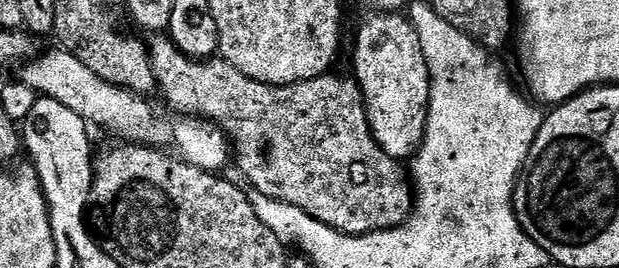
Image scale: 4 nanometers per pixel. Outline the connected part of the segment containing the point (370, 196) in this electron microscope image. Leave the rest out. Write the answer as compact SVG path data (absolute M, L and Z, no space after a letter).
M158 34L153 37L154 41L149 41L148 55L151 62L151 68L154 71L153 83L158 83L162 87L162 92L166 95L166 100L171 109L175 113L187 117L197 117L199 120L209 120L212 124L217 124L227 137L232 141L232 156L238 160L238 168L242 171L242 176L247 181L249 187L260 190L260 194L264 194L273 200L279 200L285 204L296 206L300 210L304 210L312 218L316 218L320 222L324 222L328 226L332 226L337 232L343 232L349 236L363 236L369 232L383 232L389 228L399 228L410 216L414 210L415 193L412 191L411 181L408 179L408 172L401 168L403 166L397 159L390 157L377 144L370 132L369 120L366 117L365 102L362 100L362 92L358 86L358 82L354 78L341 80L335 74L327 74L317 76L308 82L300 82L299 84L265 84L264 82L256 82L252 78L248 78L244 74L240 74L240 70L236 70L236 66L232 66L221 58L211 58L209 60L193 60L191 56L185 54L170 41L169 35Z

